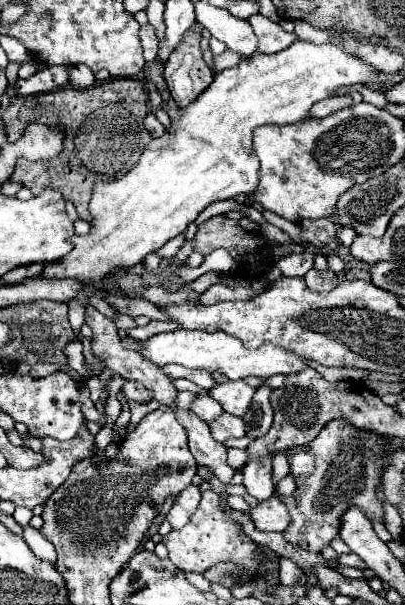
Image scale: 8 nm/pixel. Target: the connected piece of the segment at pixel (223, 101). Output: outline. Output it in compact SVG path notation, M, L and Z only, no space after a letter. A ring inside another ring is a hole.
M298 39L294 45L286 47L274 55L256 53L250 59L242 59L236 67L224 69L214 75L212 85L190 103L182 117L172 123L170 129L158 139L152 139L146 151L142 153L136 167L126 173L122 179L96 183L90 213L92 213L92 231L88 235L74 235L74 249L54 261L44 269L44 277L48 279L78 279L84 283L100 281L112 271L128 269L136 263L142 263L144 257L164 243L180 235L190 221L198 217L210 203L220 199L232 199L238 193L250 195L258 187L258 159L252 153L252 137L254 129L268 123L298 123L310 119L310 109L314 103L336 97L338 89L350 85L374 85L378 81L380 71L362 63L356 55L350 55L342 43L310 43Z

